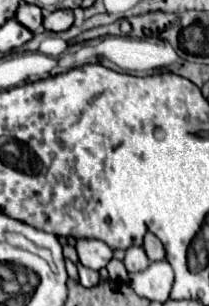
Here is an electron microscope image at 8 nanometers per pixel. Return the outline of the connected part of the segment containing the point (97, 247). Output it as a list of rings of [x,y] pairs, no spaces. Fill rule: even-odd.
[[[95,239],[77,241],[77,253],[79,253],[81,265],[95,269],[95,271],[103,269],[113,259],[113,251],[109,249],[109,245],[103,241],[95,241]]]

